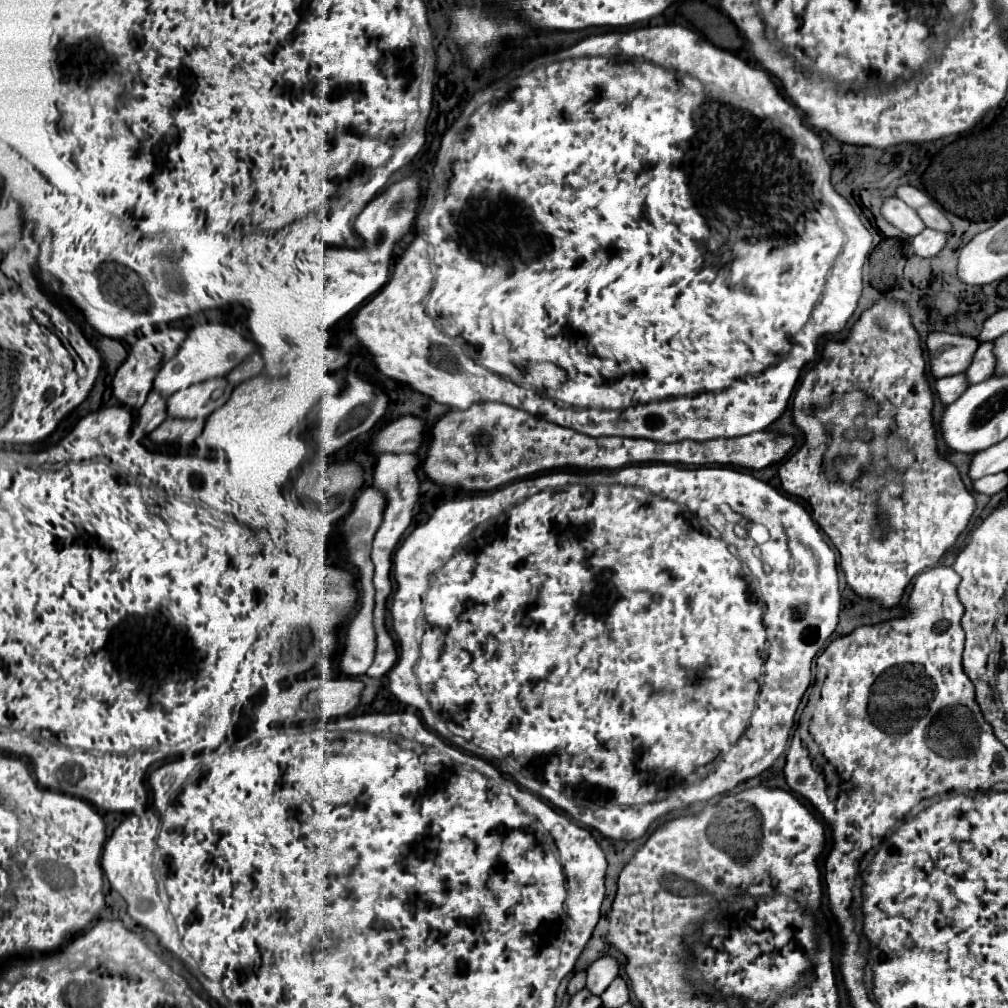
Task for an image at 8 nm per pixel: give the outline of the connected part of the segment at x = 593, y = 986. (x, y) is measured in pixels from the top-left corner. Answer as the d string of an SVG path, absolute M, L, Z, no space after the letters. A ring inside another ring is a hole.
M602 956L598 958L586 972L588 972L588 982L586 982L586 988L600 996L608 986L610 982L618 976L618 970L620 970L620 962L612 956Z

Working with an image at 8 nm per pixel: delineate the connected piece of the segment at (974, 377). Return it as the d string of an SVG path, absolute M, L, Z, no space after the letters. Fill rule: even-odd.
M980 342L978 352L974 354L974 360L970 364L970 368L966 370L968 382L970 384L978 384L984 382L986 378L990 378L996 370L996 358L994 358L994 344L992 342Z

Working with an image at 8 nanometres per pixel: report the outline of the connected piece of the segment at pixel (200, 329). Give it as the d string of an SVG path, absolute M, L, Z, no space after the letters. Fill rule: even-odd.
M212 322L212 324L202 324L196 326L188 332L186 342L180 346L178 354L162 366L154 380L154 388L162 392L164 396L174 394L176 390L188 388L192 384L226 376L234 366L238 366L246 356L250 356L256 350L256 344L252 340L246 340L240 332L236 332L234 326L222 324L222 322Z

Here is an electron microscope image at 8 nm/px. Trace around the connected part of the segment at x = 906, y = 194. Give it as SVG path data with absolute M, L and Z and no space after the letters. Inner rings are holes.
M900 186L900 188L896 190L896 196L898 196L900 200L904 200L904 202L906 202L910 208L914 208L914 210L918 210L920 206L926 206L926 204L932 202L932 198L930 198L926 192L922 192L922 190L914 188L914 186Z

